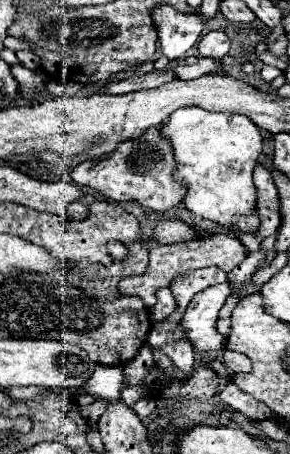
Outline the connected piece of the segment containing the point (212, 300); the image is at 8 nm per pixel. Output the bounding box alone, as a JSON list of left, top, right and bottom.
[179,283,231,357]

